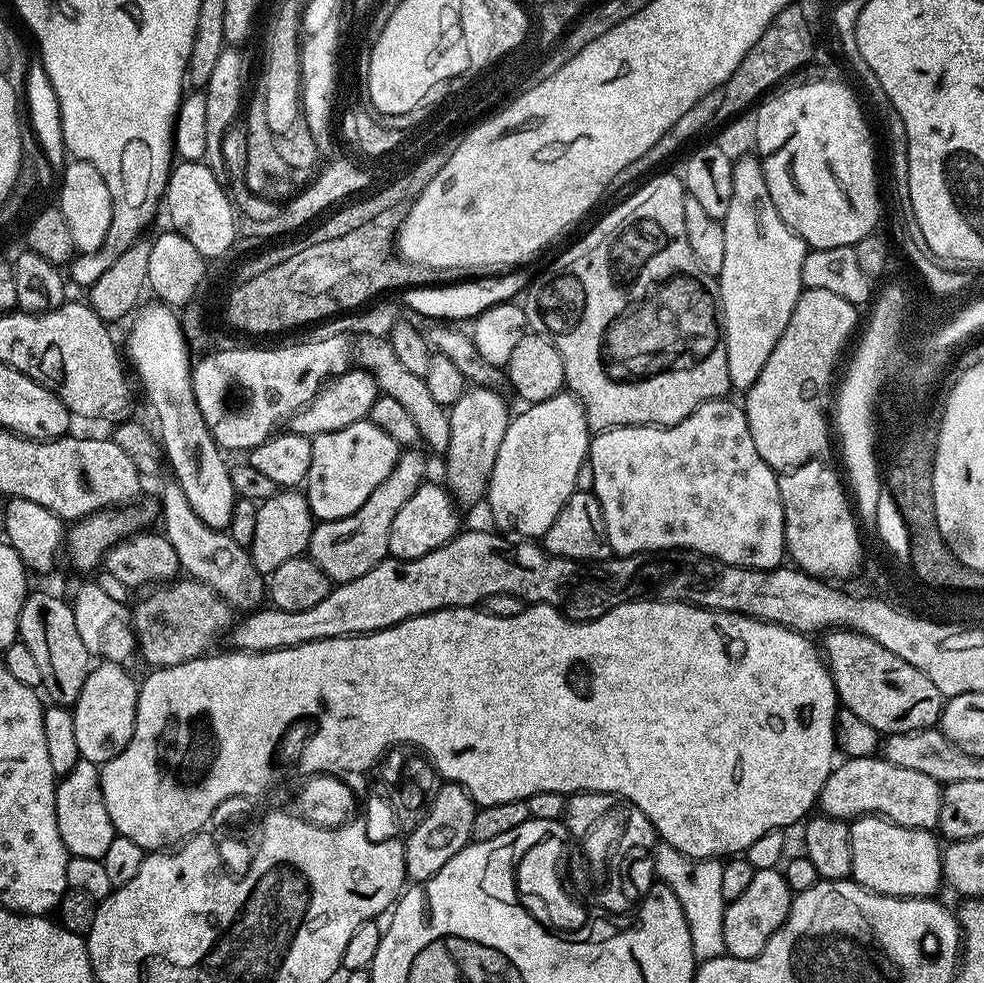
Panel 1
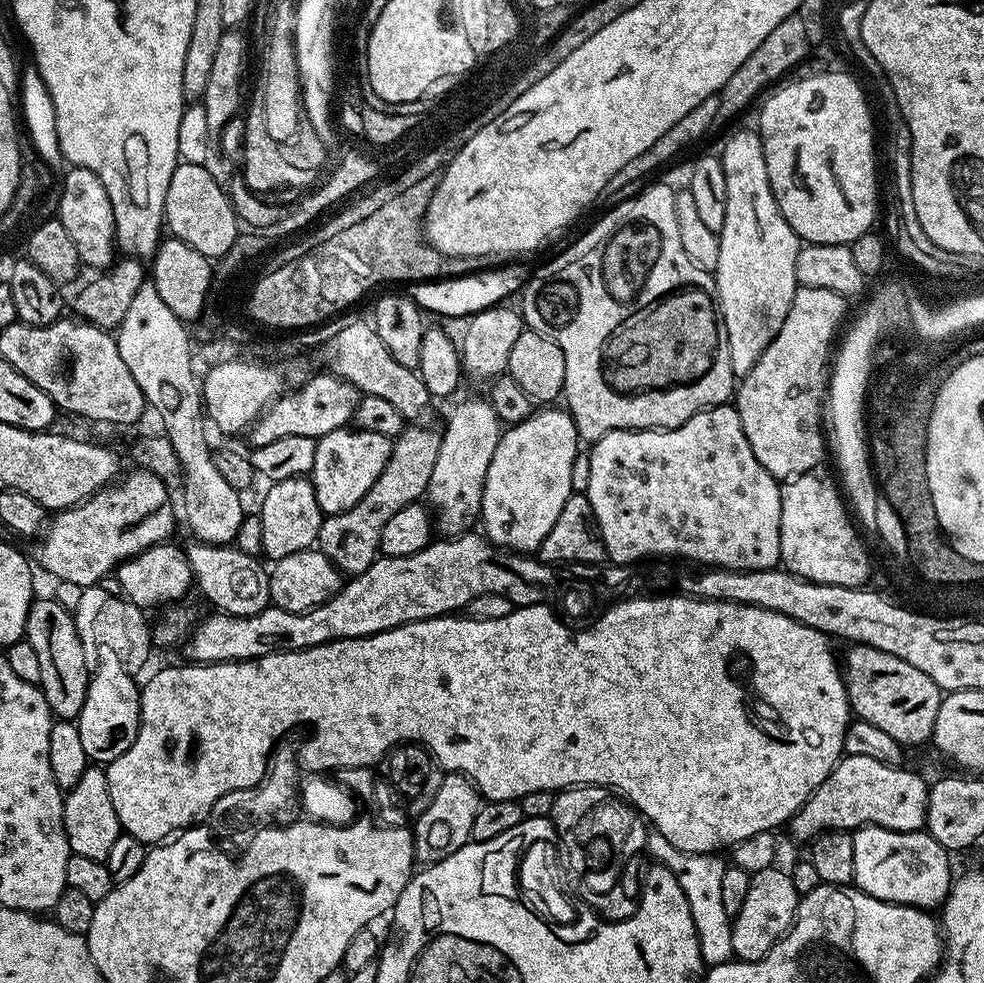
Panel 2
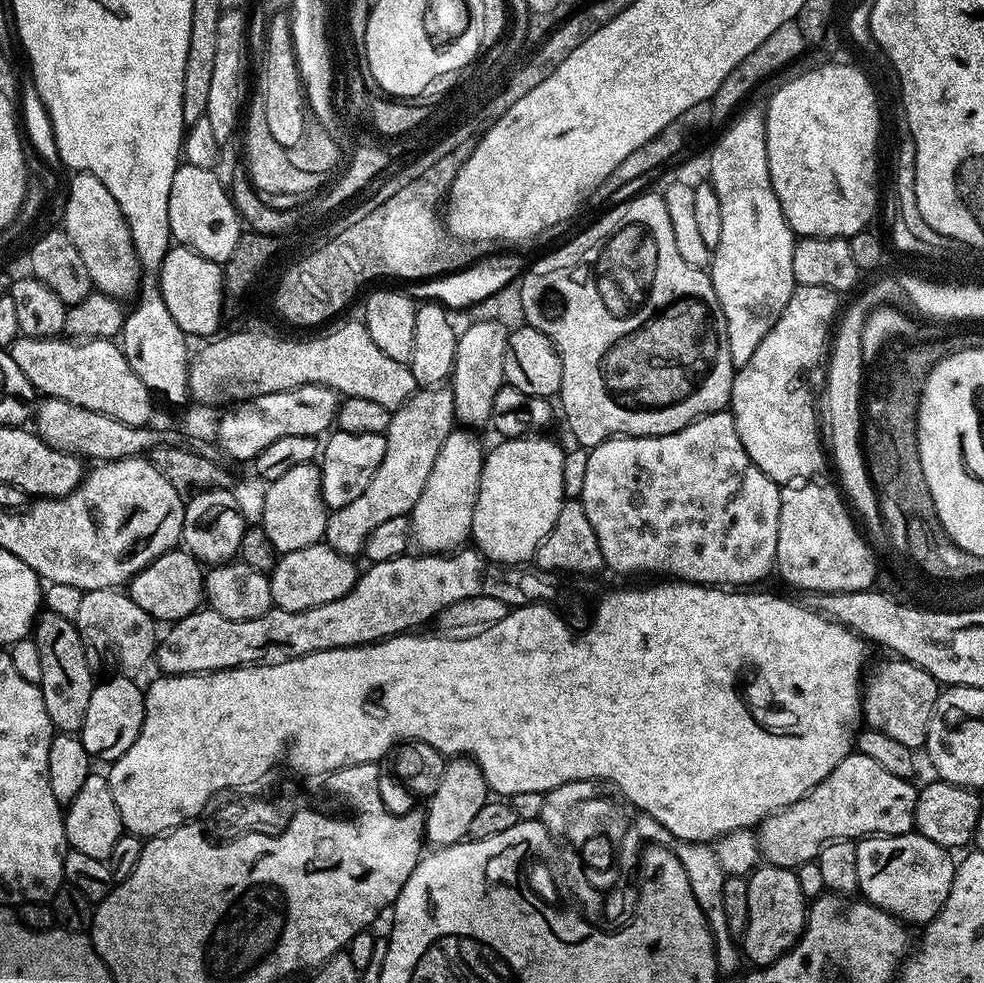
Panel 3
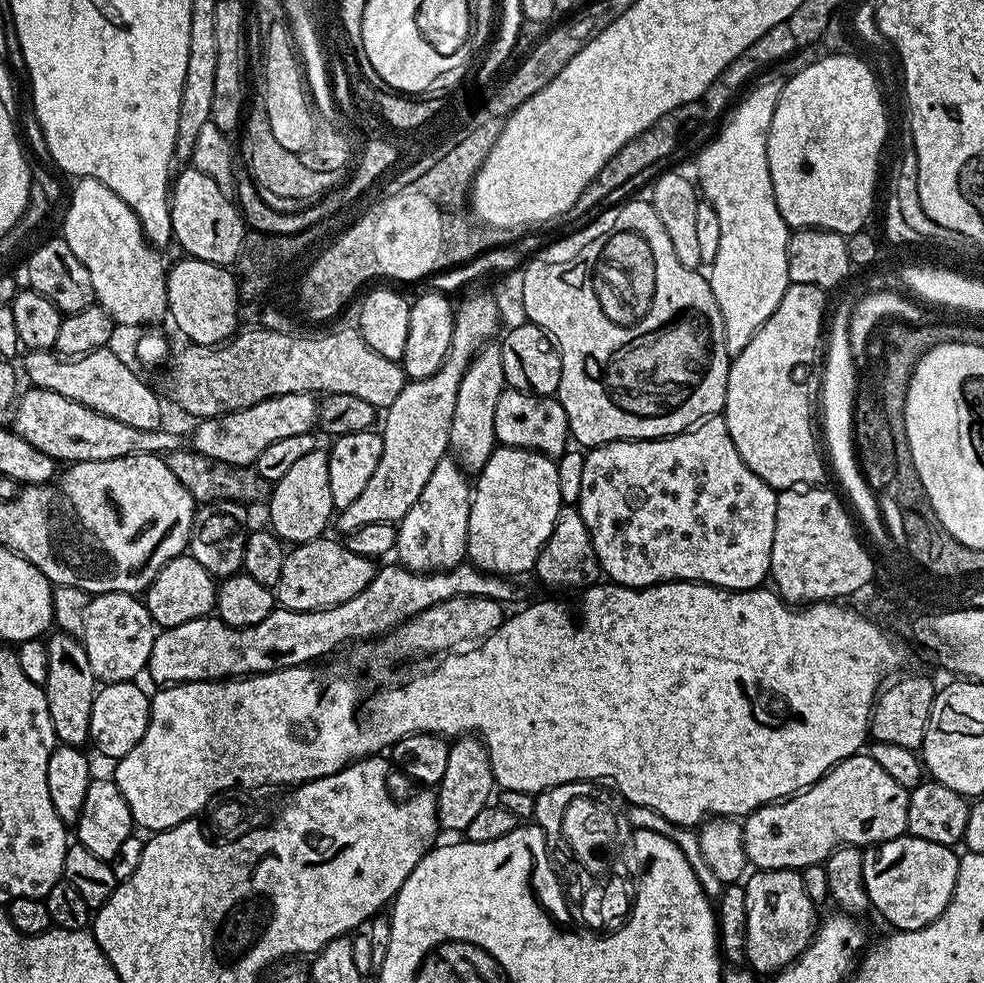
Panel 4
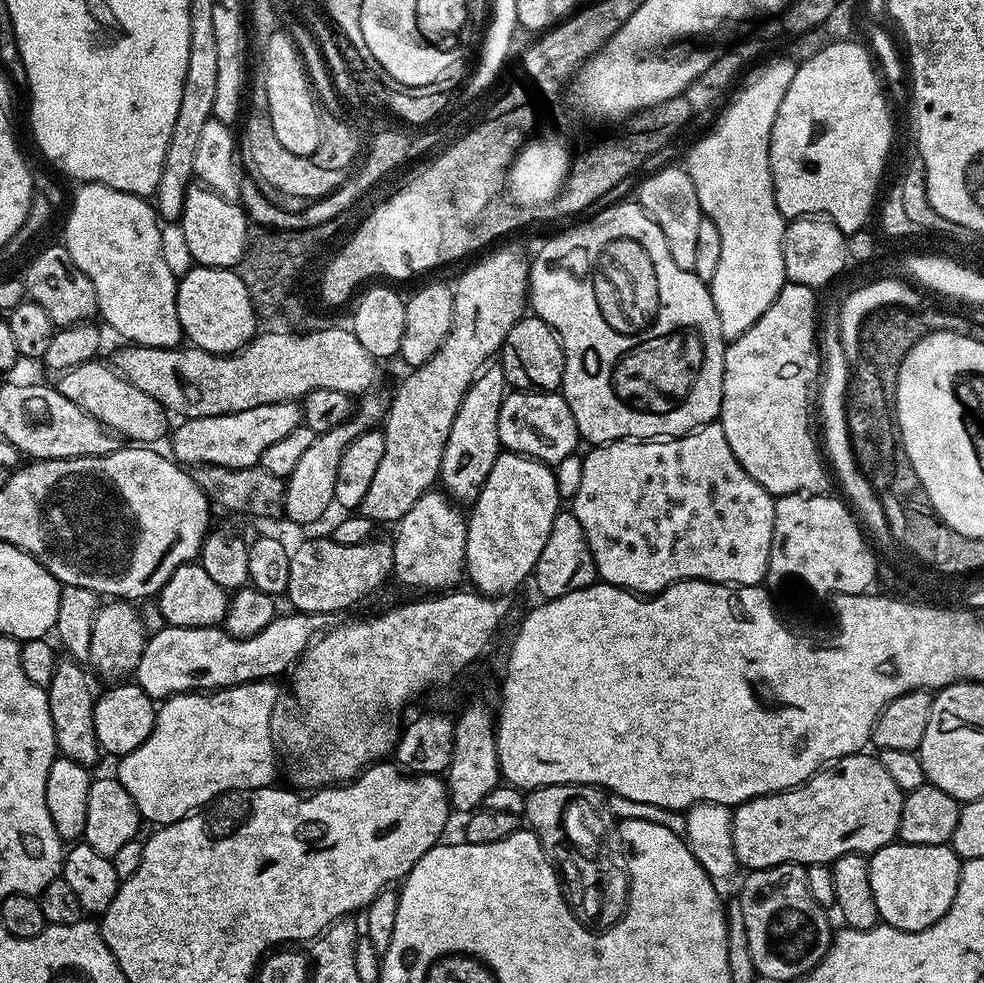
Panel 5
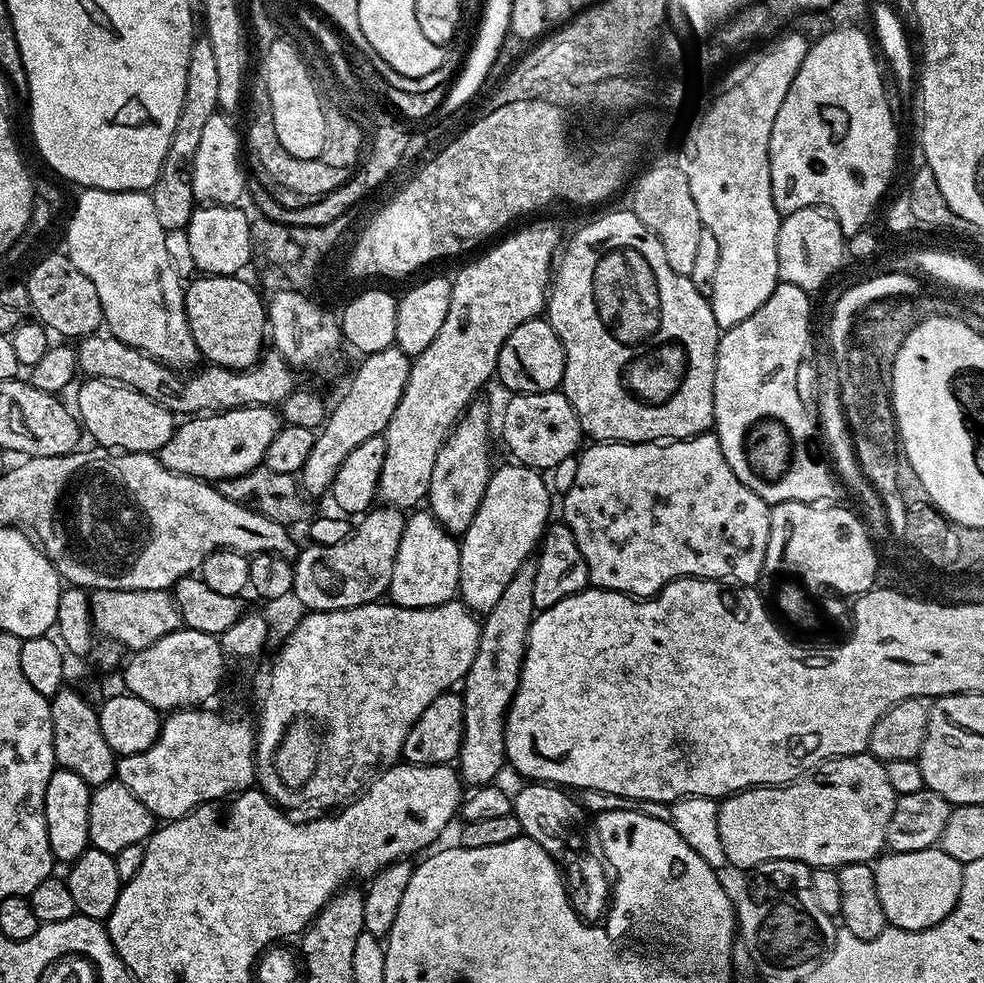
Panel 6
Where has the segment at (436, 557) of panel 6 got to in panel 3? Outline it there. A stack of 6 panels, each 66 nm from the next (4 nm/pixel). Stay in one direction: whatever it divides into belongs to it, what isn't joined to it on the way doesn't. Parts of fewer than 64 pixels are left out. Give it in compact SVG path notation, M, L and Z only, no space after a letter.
M454 430L446 442L442 442L442 450L438 450L438 459L430 470L430 478L426 478L422 495L410 513L412 540L415 547L416 544L420 547L417 549L421 553L447 554L469 543L486 455L486 448L480 445L480 440L475 435L479 436L472 430Z

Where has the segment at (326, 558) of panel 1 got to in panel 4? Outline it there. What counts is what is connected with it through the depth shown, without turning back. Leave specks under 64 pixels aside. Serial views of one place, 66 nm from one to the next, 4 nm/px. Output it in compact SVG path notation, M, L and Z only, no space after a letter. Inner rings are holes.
M486 293L468 296L454 312L450 350L438 370L430 378L408 380L402 394L394 398L392 405L382 416L382 458L362 489L362 494L350 502L350 506L339 509L334 524L344 534L358 530L358 526L370 526L370 522L396 524L403 518L410 506L418 502L434 466L449 455L448 439L450 422L454 422L454 402L458 402L458 386L462 386L462 374L466 374L472 357L493 339L500 328L500 308L496 300ZM340 516L340 517L339 517Z

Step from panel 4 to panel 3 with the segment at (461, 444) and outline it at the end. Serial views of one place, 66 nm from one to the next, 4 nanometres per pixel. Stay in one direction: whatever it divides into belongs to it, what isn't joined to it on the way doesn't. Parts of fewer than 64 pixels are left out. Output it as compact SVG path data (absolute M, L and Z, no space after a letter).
M476 320L465 332L456 337L456 357L450 377L450 387L454 398L454 410L461 425L480 430L492 419L494 394L505 387L504 363L508 345L507 327L503 328L496 320Z

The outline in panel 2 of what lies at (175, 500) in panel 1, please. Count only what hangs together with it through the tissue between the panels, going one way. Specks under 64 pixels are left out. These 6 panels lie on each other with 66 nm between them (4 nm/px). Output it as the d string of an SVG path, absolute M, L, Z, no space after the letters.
M192 542L192 545L187 545L186 548L188 554L188 561L192 567L192 579L194 581L195 587L200 588L200 592L213 604L215 611L217 613L226 615L226 616L253 616L262 611L263 608L269 607L270 604L270 582L268 581L269 569L267 567L263 568L259 563L261 562L257 557L251 556L250 554L242 554L242 550L238 550L234 546L229 546L227 544L202 544L199 542Z

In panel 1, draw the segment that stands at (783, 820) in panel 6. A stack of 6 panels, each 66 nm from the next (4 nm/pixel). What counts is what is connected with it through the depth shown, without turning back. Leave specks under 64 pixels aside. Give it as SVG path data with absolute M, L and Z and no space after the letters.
M879 755L854 758L853 760L845 759L843 763L837 763L833 767L820 791L818 808L823 815L849 822L861 816L883 816L884 819L891 820L898 826L929 830L935 829L939 825L944 790L934 778L929 778L927 774L922 774L919 770L906 770L906 766L894 766Z

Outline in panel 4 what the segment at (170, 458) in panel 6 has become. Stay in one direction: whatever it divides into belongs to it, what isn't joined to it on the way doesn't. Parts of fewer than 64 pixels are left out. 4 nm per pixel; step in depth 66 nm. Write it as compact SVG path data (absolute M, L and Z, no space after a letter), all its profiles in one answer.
M313 393L282 394L266 402L258 402L246 410L228 412L225 416L210 416L199 421L200 424L190 434L190 444L195 451L206 454L218 462L255 465L258 454L266 446L294 434L312 432L318 424L318 400Z

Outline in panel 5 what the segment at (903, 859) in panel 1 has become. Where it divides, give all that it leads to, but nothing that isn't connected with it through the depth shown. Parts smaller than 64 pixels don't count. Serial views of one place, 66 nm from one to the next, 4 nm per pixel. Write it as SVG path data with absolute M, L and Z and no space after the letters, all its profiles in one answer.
M893 842L882 846L868 856L870 870L870 890L874 890L874 903L878 905L881 921L903 932L921 932L938 922L956 897L962 861L948 844L934 846L914 846Z

